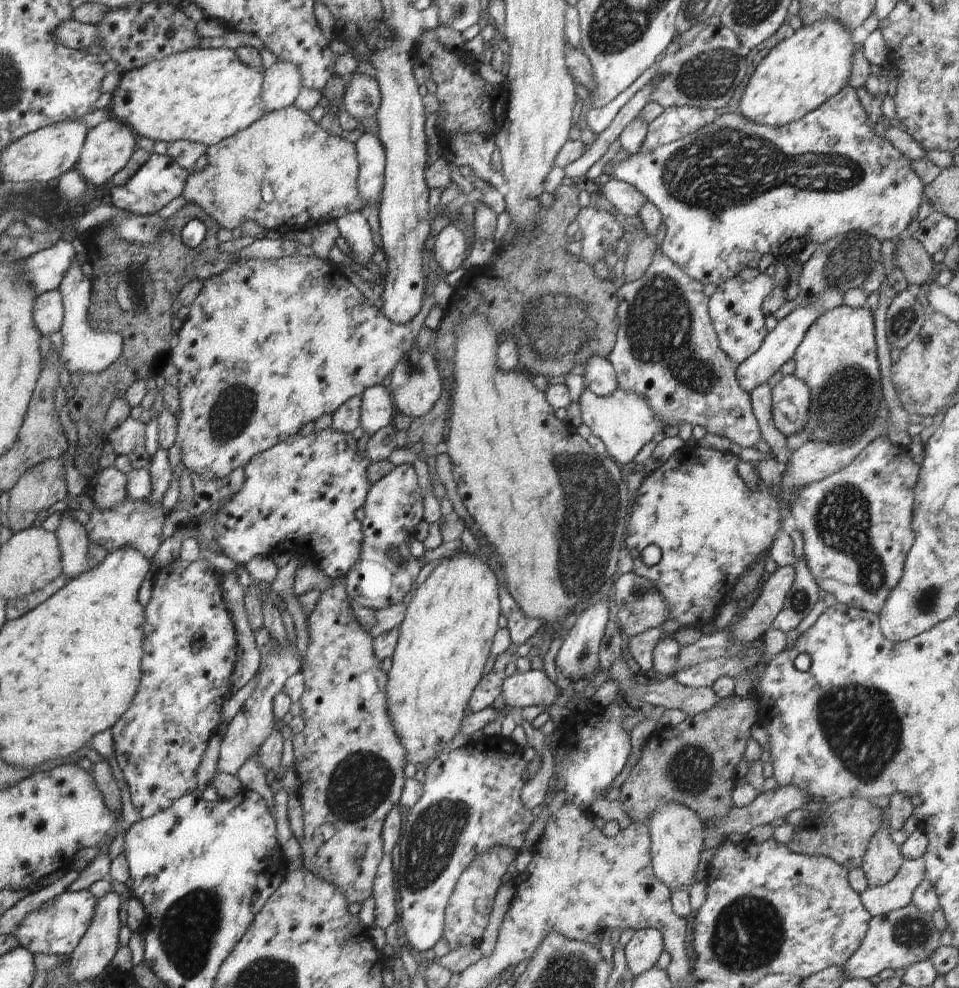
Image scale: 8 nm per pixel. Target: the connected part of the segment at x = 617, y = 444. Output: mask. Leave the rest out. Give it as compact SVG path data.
M618 387L610 396L601 397L586 389L577 402L580 404L582 422L590 428L592 435L602 440L609 455L620 466L633 465L632 460L648 442L670 433L664 422L652 414L644 396L636 392L626 392Z

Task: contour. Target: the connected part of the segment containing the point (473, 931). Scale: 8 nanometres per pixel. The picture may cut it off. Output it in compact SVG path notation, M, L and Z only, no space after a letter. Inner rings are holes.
M494 846L494 848L488 848L486 852L480 852L478 856L474 856L474 860L468 864L468 868L464 868L444 912L446 920L444 920L442 938L448 942L450 950L460 948L460 946L470 946L482 938L484 929L488 926L492 906L494 906L494 898L502 884L502 878L506 874L510 862L514 862L518 856L519 851L514 848L506 848L506 846Z

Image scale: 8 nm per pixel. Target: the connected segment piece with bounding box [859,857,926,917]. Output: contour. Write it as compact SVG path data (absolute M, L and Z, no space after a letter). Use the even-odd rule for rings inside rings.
M924 858L902 859L902 866L898 874L884 886L868 887L859 893L861 903L871 917L888 914L912 902L912 895L916 887L924 880L926 868Z

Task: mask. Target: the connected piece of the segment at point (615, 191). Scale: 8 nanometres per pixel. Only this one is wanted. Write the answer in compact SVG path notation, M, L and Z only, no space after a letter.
M614 178L601 186L599 191L612 204L613 211L623 220L637 216L644 202L647 202L646 196L637 188Z

